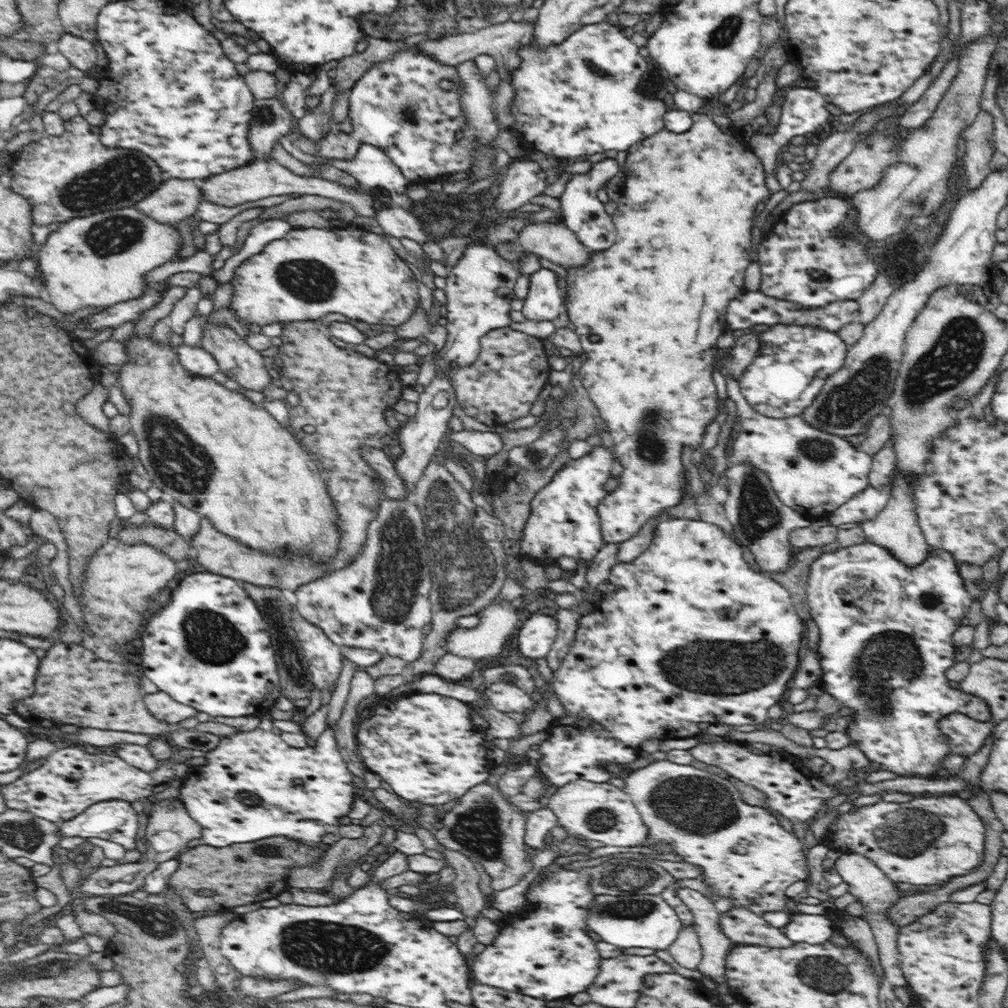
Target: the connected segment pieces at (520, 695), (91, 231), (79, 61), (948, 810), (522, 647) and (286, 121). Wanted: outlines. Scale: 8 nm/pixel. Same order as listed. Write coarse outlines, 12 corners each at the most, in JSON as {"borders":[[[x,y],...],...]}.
{"borders":[[[492,684],[487,699],[500,712],[533,709],[533,696],[516,684]],[[134,206],[55,225],[38,251],[63,313],[142,296],[182,237]],[[64,32],[59,51],[85,74],[95,70],[94,45]],[[956,794],[838,816],[826,845],[894,883],[945,886],[984,860]],[[555,615],[522,621],[519,652],[546,658],[558,636]],[[255,99],[248,142],[254,161],[269,160],[292,130],[279,99]]]}

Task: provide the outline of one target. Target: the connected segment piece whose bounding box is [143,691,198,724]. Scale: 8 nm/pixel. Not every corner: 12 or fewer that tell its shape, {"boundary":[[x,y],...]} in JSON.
{"boundary":[[161,691],[143,699],[156,720],[178,724],[198,710]]}

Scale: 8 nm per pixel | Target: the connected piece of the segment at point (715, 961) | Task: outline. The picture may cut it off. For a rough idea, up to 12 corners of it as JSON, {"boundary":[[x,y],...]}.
{"boundary":[[688,888],[677,896],[694,916],[702,948],[698,972],[726,982],[734,944],[720,927],[721,912]]}

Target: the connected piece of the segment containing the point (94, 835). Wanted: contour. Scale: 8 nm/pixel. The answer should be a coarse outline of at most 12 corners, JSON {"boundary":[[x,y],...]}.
{"boundary":[[105,800],[58,824],[62,838],[136,840],[138,813],[128,801]]}

